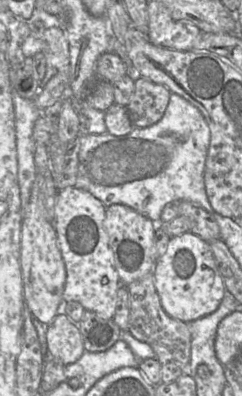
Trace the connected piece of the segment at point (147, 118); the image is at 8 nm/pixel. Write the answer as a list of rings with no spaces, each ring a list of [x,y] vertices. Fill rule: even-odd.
[[[134,74],[134,91],[125,106],[132,127],[145,128],[159,121],[170,93],[165,86]]]

